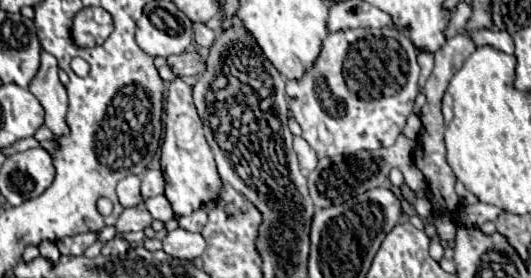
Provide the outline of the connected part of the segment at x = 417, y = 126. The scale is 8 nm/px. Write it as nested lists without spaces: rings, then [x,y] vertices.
[[[411,114],[411,116],[409,116],[409,120],[407,120],[407,126],[403,128],[403,134],[405,134],[407,138],[415,140],[415,138],[421,134],[421,130],[423,130],[423,126],[421,126],[419,116],[417,116],[417,114]]]

